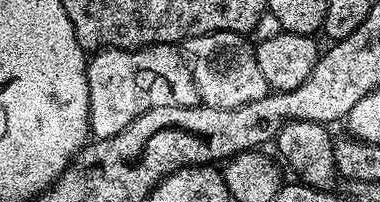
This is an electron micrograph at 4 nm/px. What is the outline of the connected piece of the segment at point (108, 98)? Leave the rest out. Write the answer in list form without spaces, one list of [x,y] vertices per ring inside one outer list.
[[[152,44],[150,48],[104,48],[87,61],[89,118],[95,140],[121,134],[129,122],[157,106],[193,106],[200,103],[191,69],[178,47]]]

